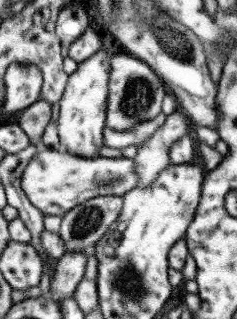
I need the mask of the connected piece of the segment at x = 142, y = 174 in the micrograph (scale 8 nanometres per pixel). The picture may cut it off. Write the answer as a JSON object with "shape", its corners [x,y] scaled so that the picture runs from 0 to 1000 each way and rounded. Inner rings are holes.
{"shape":[[[747,342],[696,364],[696,379],[641,417],[641,426],[582,458],[557,495],[570,514],[578,555],[574,586],[620,586],[671,545],[675,533],[709,520],[713,458],[785,423],[785,401],[806,386],[781,382],[781,361]]]}

